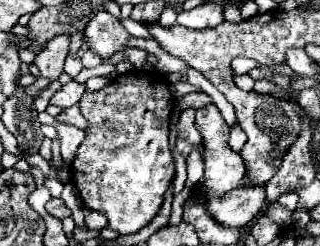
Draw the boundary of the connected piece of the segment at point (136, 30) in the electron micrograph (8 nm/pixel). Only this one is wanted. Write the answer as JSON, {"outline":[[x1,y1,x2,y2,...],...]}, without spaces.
{"outline":[[120,19,120,21,122,21,122,25,128,29,130,35,142,37,142,39,150,39,150,33,148,33,148,29,146,29,144,25,140,25,140,23,132,21,132,19]]}

